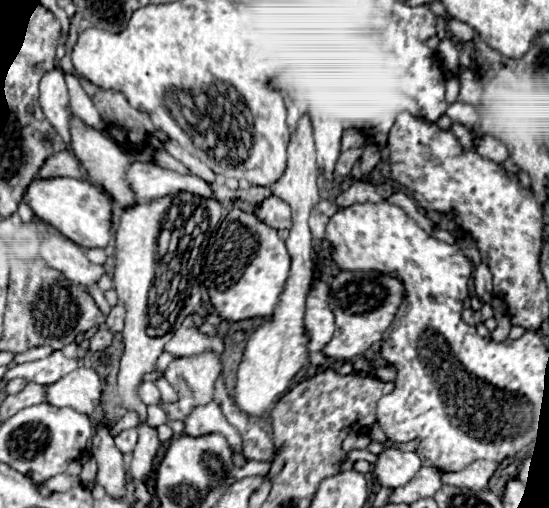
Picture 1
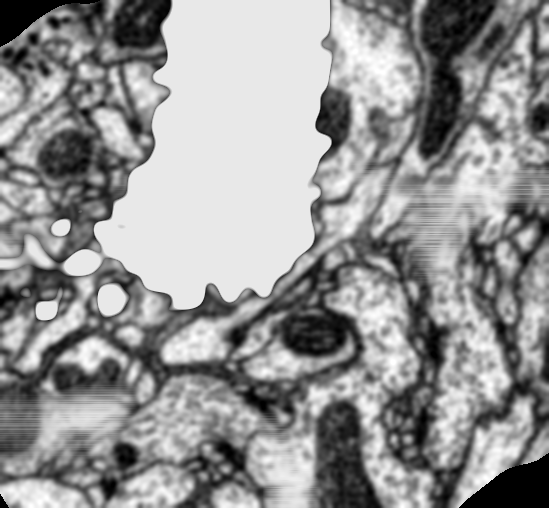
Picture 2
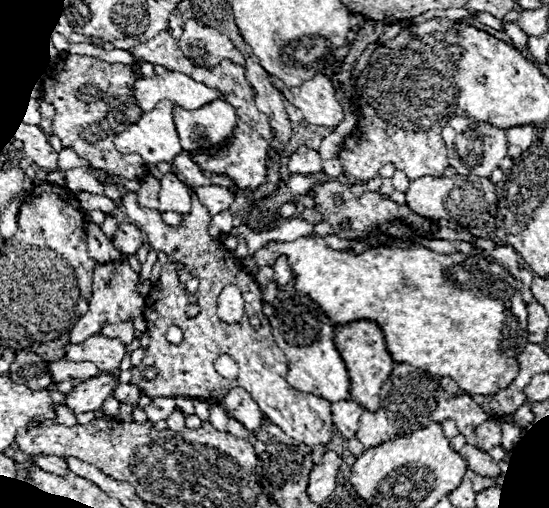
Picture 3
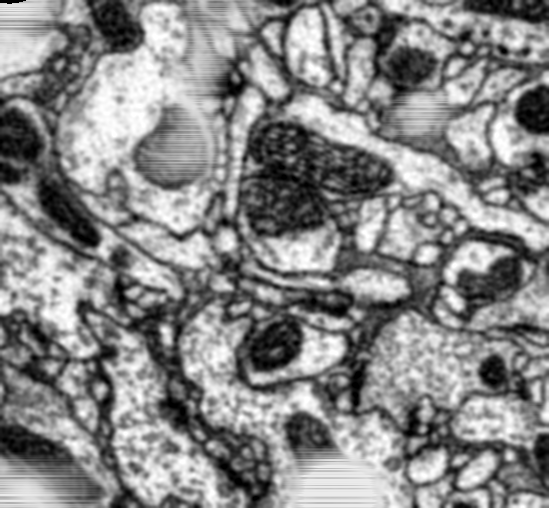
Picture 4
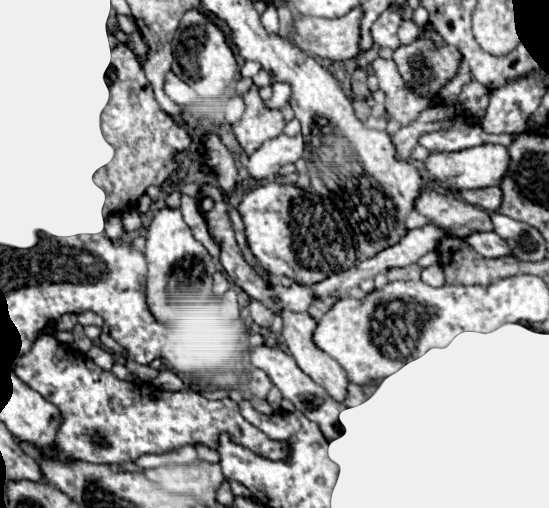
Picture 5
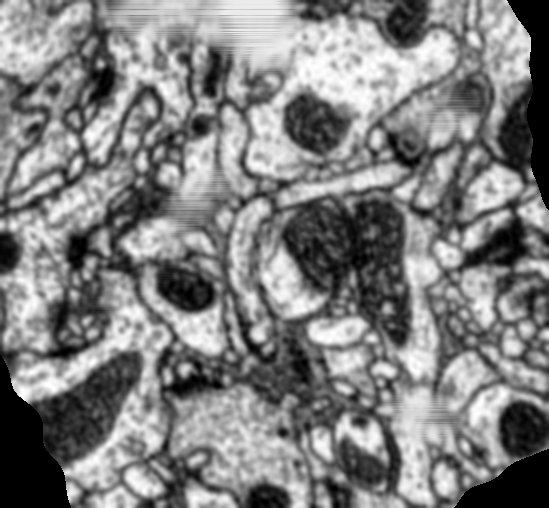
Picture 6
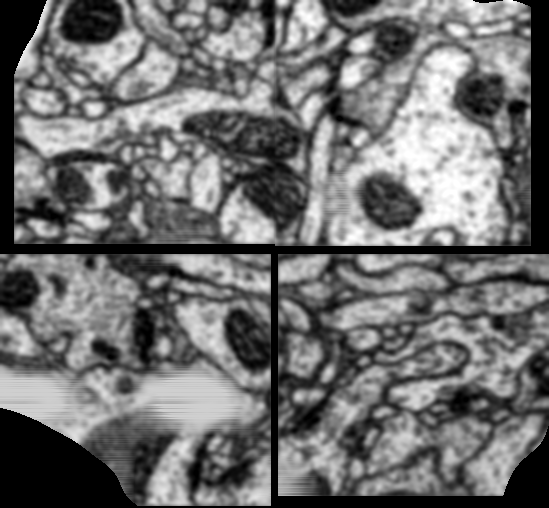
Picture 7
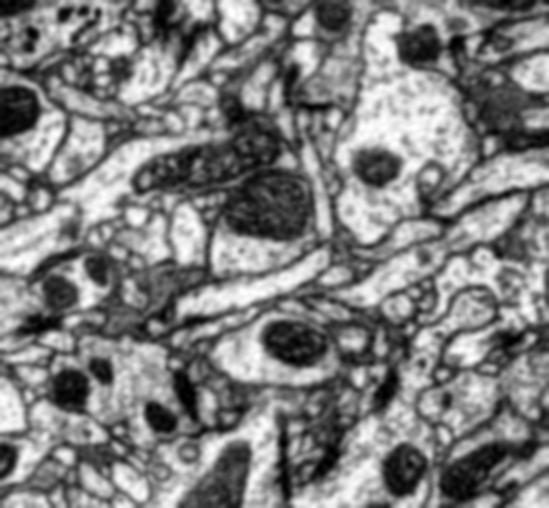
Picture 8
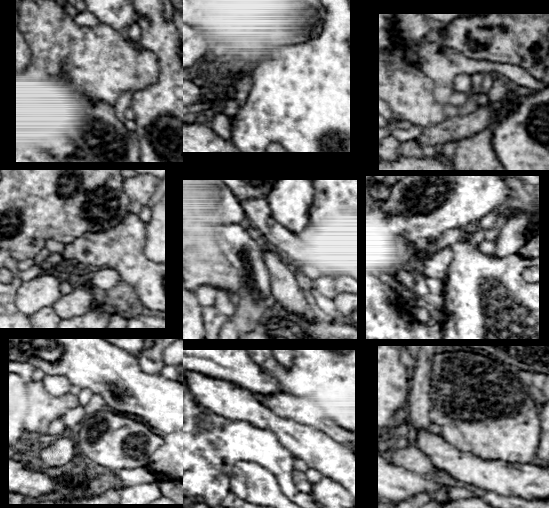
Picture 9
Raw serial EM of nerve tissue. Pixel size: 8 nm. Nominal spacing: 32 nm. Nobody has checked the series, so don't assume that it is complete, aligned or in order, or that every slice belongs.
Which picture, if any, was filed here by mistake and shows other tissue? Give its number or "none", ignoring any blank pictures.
3

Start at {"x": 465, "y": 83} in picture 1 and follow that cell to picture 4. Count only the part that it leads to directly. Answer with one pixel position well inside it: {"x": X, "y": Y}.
{"x": 50, "y": 367}

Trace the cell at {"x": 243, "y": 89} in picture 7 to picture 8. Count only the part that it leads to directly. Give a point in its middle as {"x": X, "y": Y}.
{"x": 174, "y": 123}

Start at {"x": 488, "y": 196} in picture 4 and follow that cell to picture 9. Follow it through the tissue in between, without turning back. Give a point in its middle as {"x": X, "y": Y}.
{"x": 151, "y": 360}

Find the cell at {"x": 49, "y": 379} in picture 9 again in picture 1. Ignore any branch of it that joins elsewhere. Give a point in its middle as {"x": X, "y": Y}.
{"x": 150, "y": 392}

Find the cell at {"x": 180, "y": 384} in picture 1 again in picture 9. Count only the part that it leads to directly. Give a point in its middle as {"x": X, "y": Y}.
{"x": 43, "y": 408}

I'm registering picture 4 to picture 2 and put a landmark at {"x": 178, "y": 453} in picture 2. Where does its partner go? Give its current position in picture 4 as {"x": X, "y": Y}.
{"x": 451, "y": 395}

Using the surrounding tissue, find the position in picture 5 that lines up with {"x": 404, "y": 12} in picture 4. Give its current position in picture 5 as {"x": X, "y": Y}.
{"x": 474, "y": 64}

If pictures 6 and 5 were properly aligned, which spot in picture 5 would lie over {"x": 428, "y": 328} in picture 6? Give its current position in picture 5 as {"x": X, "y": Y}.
{"x": 337, "y": 100}

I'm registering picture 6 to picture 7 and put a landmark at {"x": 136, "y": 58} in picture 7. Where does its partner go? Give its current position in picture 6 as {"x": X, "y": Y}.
{"x": 479, "y": 390}

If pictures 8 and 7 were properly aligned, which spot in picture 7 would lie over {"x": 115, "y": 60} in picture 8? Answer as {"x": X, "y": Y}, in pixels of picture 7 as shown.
{"x": 215, "y": 8}

